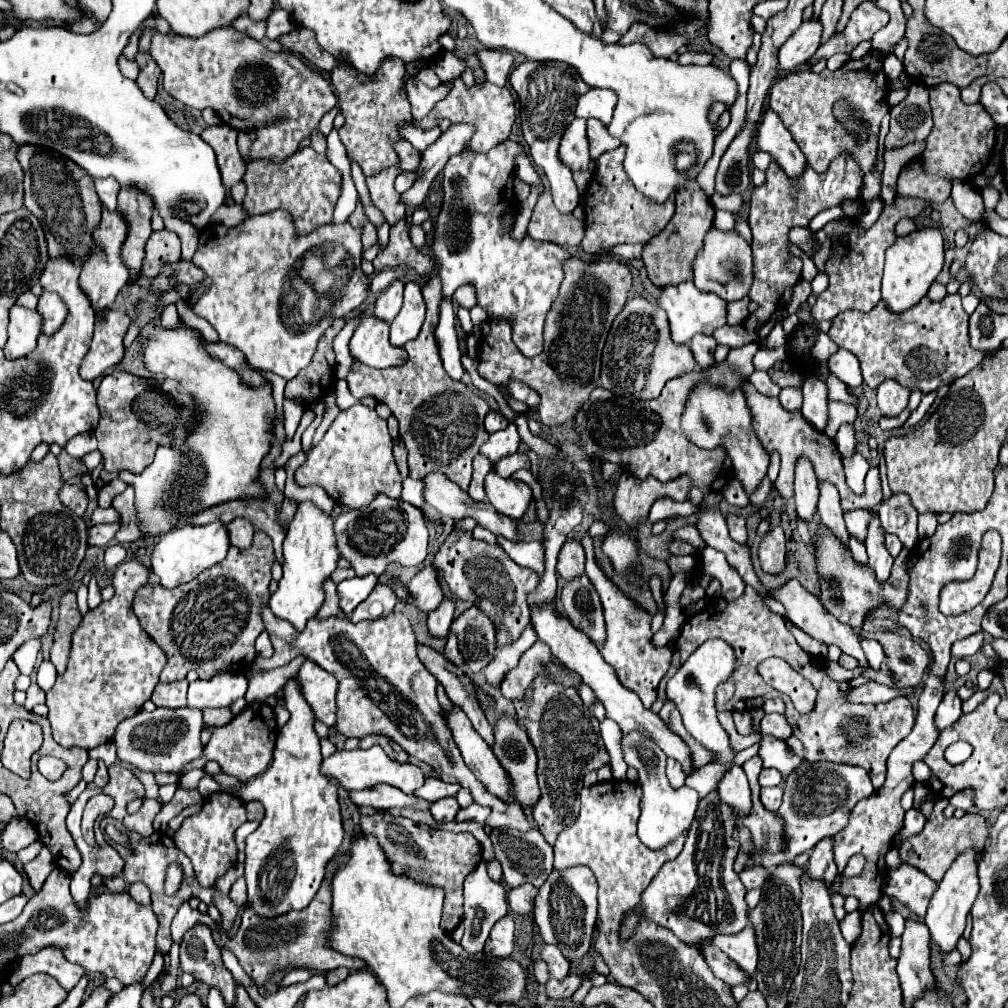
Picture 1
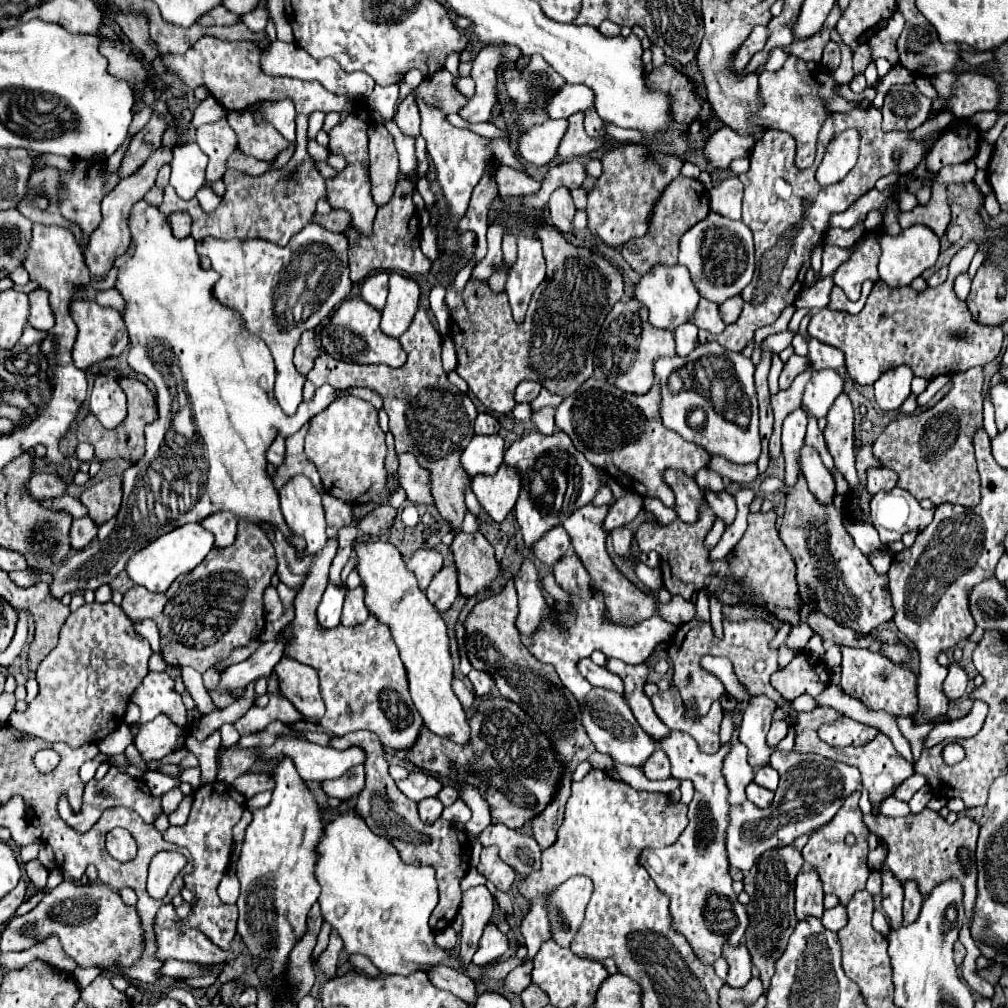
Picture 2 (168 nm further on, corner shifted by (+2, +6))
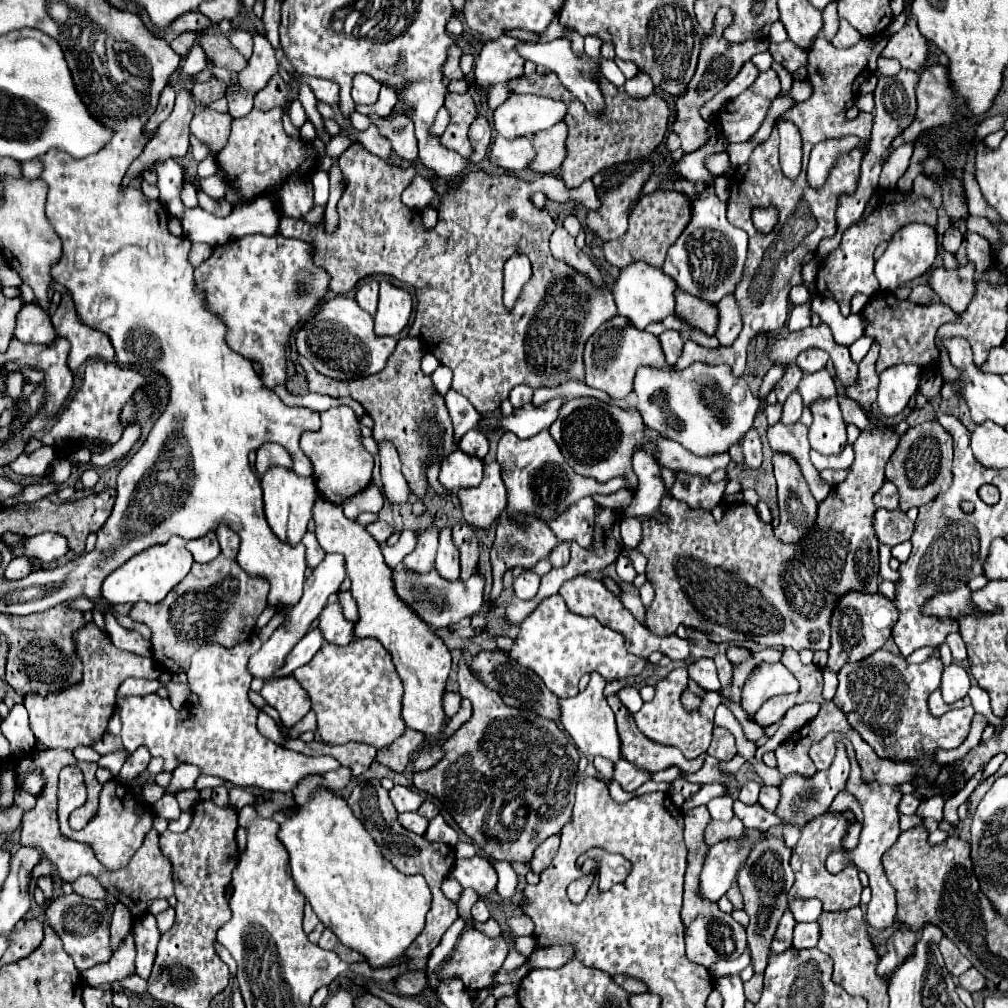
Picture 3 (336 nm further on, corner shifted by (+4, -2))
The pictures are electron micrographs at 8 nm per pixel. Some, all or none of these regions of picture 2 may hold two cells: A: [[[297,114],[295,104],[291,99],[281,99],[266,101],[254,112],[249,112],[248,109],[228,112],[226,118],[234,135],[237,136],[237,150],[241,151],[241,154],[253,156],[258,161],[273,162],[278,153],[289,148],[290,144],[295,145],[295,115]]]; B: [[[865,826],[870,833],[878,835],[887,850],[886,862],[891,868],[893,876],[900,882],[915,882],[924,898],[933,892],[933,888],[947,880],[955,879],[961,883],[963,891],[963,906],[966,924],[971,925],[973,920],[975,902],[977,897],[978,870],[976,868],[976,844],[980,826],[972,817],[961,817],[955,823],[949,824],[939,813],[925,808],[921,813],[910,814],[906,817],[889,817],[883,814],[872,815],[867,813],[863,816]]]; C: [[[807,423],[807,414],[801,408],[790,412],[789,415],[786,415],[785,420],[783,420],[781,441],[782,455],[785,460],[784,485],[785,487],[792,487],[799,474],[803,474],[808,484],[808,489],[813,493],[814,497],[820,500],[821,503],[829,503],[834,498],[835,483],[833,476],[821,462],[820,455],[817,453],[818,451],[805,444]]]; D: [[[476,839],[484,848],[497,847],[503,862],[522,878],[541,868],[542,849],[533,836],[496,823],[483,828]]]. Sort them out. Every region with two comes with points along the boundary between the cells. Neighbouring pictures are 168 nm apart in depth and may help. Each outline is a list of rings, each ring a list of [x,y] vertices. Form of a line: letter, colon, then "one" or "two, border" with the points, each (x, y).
A: two, border (254, 112), (254, 116), (257, 119), (265, 119), (289, 144)
B: one
C: two, border (804, 444), (797, 450), (796, 458), (797, 466), (801, 473)
D: one

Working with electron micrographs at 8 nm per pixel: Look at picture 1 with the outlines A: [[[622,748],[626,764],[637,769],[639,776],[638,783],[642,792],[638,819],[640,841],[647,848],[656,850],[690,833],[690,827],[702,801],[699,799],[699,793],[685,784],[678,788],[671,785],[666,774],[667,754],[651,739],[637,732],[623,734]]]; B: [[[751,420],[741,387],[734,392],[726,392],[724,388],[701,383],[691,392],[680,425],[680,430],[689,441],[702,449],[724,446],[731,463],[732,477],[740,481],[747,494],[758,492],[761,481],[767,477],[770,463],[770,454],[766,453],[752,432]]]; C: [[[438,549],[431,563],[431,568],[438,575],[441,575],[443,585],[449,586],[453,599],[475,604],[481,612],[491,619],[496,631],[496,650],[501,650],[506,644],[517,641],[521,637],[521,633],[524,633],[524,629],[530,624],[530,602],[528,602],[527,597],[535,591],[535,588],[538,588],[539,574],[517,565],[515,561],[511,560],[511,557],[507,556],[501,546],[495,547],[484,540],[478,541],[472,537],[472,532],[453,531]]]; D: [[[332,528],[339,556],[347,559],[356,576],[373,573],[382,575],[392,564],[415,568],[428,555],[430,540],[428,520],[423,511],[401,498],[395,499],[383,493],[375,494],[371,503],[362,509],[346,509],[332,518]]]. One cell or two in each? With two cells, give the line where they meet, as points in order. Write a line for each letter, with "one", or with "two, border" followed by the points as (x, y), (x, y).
A: one
B: one
C: one
D: one

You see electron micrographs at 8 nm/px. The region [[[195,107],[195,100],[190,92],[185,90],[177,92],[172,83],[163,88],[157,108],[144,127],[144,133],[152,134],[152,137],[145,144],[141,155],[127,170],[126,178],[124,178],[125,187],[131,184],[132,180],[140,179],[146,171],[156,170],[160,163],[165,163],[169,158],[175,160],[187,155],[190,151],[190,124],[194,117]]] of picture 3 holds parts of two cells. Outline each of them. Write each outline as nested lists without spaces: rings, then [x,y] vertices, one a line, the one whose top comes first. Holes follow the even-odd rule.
[[[172,83],[167,84],[167,86],[163,88],[157,108],[155,108],[153,115],[148,119],[144,127],[145,134],[154,134],[159,125],[169,118],[169,115],[171,115],[174,109],[176,94],[177,91],[174,89]]]
[[[181,90],[176,94],[174,109],[166,121],[163,121],[157,128],[157,131],[152,134],[151,139],[145,144],[145,148],[133,163],[131,163],[124,178],[124,186],[131,184],[132,180],[140,179],[146,171],[156,170],[160,163],[165,163],[169,158],[177,159],[187,155],[190,151],[190,124],[193,120],[195,112],[195,100],[192,94],[185,90]]]

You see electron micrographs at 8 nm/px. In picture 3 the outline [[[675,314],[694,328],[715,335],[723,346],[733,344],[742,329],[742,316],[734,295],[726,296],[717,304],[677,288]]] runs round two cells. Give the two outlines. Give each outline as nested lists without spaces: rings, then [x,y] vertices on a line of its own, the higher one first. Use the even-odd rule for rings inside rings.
[[[677,288],[675,291],[675,314],[694,328],[713,335],[718,327],[718,310],[716,304],[694,297]]]
[[[734,295],[726,296],[716,304],[718,310],[718,327],[715,332],[723,346],[733,344],[742,329],[742,316]]]

